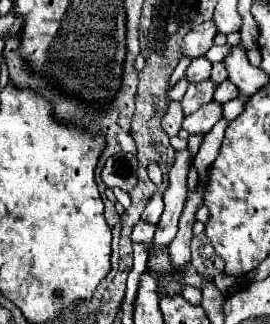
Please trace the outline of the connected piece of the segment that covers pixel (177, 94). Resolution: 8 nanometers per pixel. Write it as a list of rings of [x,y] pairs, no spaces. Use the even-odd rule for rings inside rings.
[[[184,76],[177,84],[175,87],[173,87],[169,91],[169,95],[167,95],[167,99],[171,100],[181,100],[184,96],[184,94],[187,91],[187,88],[189,86],[189,81]]]

